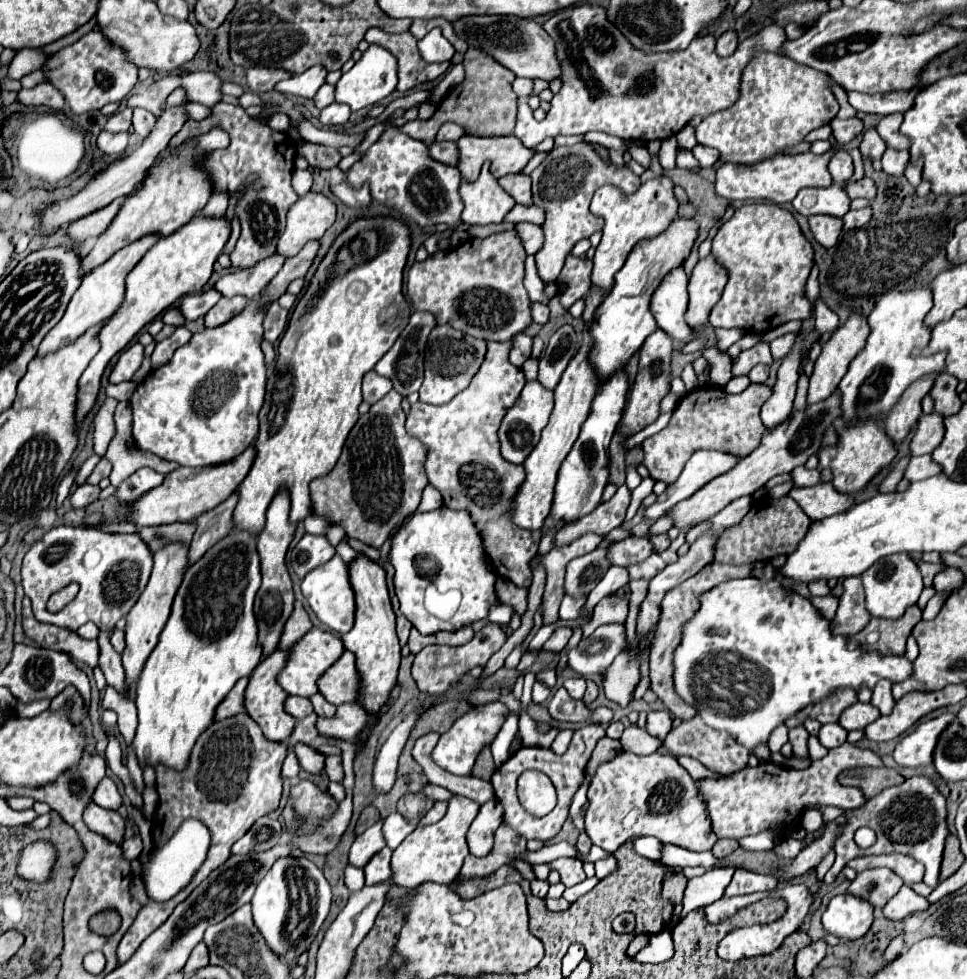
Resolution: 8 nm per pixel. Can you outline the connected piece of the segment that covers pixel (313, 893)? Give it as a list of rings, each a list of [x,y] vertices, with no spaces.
[[[305,856],[301,858],[281,858],[271,866],[265,878],[259,882],[253,898],[253,922],[265,944],[273,954],[277,954],[285,962],[293,962],[303,952],[309,950],[317,932],[321,930],[323,920],[331,908],[331,886],[325,880],[323,872],[309,862]]]

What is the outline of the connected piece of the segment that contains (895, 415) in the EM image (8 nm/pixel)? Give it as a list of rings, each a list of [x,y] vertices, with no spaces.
[[[927,374],[919,380],[915,380],[897,400],[897,404],[891,408],[891,412],[885,416],[885,432],[895,440],[901,442],[911,426],[917,422],[917,418],[921,416],[921,400],[925,394],[929,394],[929,390],[933,388],[935,382],[935,374]]]

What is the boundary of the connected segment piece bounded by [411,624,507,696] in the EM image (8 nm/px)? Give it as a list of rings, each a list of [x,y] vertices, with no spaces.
[[[487,624],[481,632],[475,634],[475,638],[465,646],[425,646],[413,660],[411,674],[419,686],[419,690],[429,696],[442,695],[443,692],[451,690],[457,680],[475,666],[485,666],[485,662],[505,644],[505,632],[497,624]]]

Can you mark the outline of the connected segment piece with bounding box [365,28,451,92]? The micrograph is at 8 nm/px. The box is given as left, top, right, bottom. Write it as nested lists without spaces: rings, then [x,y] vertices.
[[[369,30],[365,34],[365,40],[369,44],[377,44],[391,52],[397,58],[397,90],[407,92],[419,84],[425,84],[429,80],[439,78],[441,74],[447,72],[451,62],[441,62],[441,64],[427,64],[419,56],[417,50],[417,40],[409,32],[401,34],[385,34],[383,30]]]

